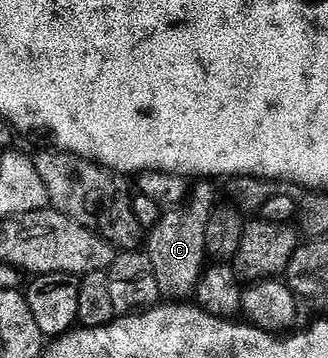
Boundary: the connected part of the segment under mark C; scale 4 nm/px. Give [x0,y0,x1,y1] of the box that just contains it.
[144,181,216,302]

